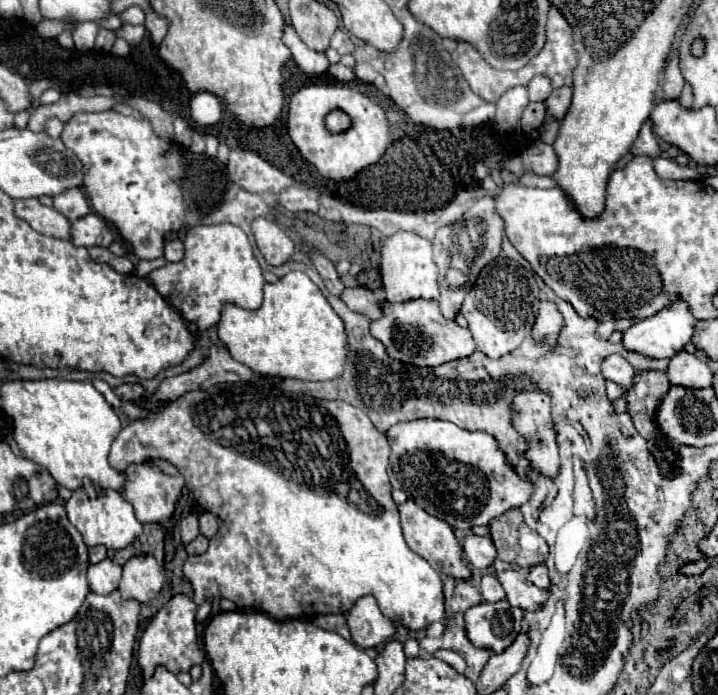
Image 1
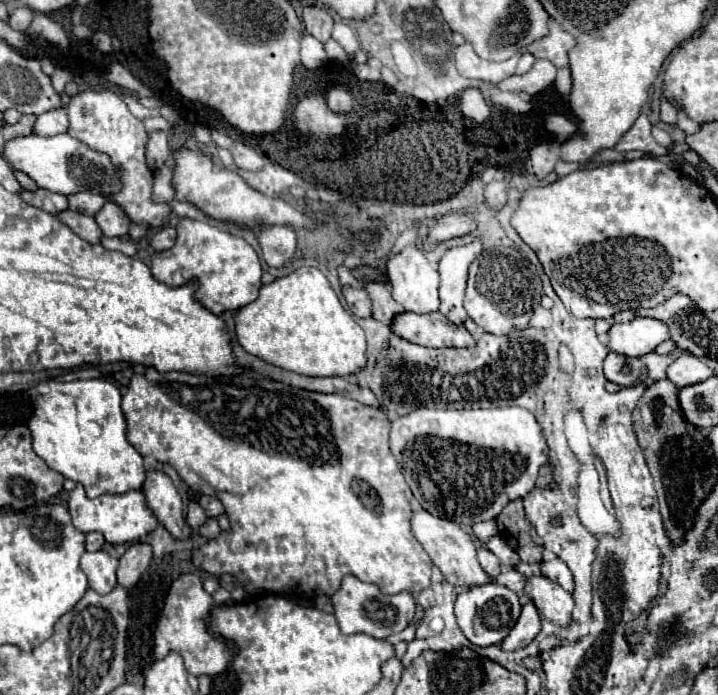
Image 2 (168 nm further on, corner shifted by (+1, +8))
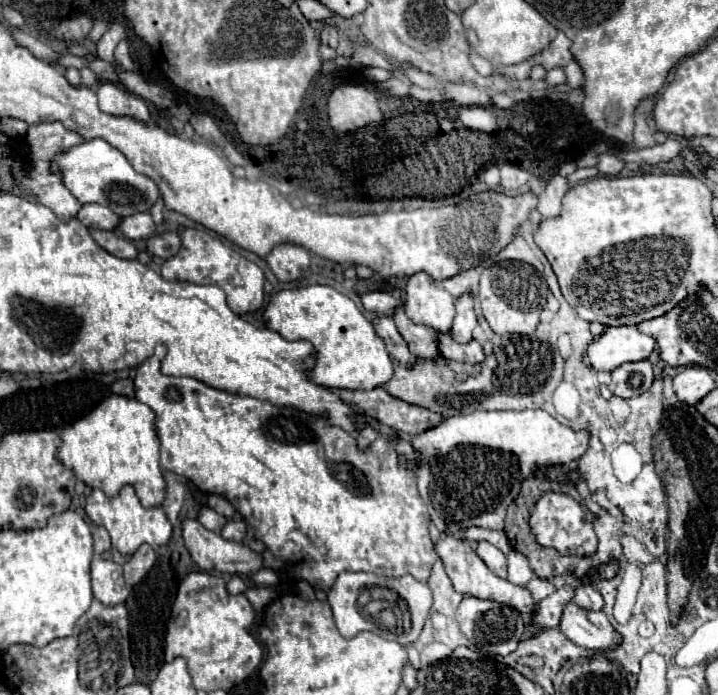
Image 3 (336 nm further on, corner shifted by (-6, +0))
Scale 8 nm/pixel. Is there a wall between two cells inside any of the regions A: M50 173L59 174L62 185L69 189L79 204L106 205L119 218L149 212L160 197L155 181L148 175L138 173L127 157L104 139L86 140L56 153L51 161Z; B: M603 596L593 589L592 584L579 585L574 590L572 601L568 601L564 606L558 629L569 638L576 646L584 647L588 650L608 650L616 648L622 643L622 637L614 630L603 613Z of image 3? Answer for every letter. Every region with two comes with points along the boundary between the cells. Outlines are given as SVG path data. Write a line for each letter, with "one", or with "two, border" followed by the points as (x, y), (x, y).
A: one
B: two, border (572, 601), (582, 608), (601, 610)

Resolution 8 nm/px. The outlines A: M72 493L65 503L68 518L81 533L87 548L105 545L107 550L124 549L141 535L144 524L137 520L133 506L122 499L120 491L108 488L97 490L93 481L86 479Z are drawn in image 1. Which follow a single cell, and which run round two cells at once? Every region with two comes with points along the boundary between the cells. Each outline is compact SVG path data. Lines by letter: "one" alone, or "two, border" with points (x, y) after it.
A: one

